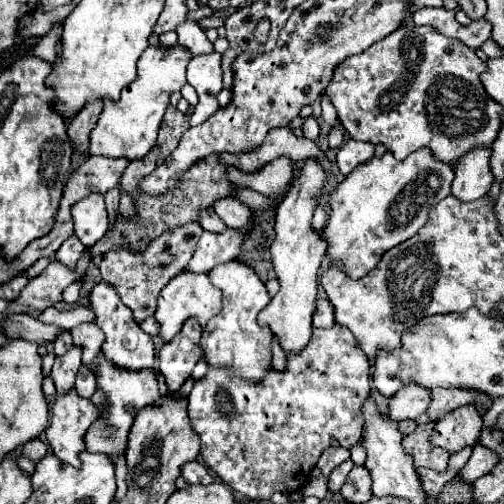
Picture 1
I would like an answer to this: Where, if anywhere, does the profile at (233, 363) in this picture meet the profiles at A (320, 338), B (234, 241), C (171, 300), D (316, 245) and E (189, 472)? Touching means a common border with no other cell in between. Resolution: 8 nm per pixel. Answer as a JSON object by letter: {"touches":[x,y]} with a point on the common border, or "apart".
{"A":{"touches":[238,377]},"B":{"touches":[221,263]},"C":{"touches":[220,299]},"D":{"touches":[260,324]},"E":"apart"}

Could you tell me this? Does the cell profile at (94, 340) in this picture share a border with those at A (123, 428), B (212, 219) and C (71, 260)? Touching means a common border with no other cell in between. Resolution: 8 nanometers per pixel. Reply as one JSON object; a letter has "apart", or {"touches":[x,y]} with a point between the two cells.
{"A":{"touches":[96,360]},"B":"apart","C":"apart"}

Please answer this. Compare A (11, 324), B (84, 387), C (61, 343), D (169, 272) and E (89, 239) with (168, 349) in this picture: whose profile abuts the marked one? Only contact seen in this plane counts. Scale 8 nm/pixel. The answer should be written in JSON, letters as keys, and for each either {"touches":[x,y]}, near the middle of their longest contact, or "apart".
{"A":"apart","B":"apart","C":"apart","D":"apart","E":"apart"}

